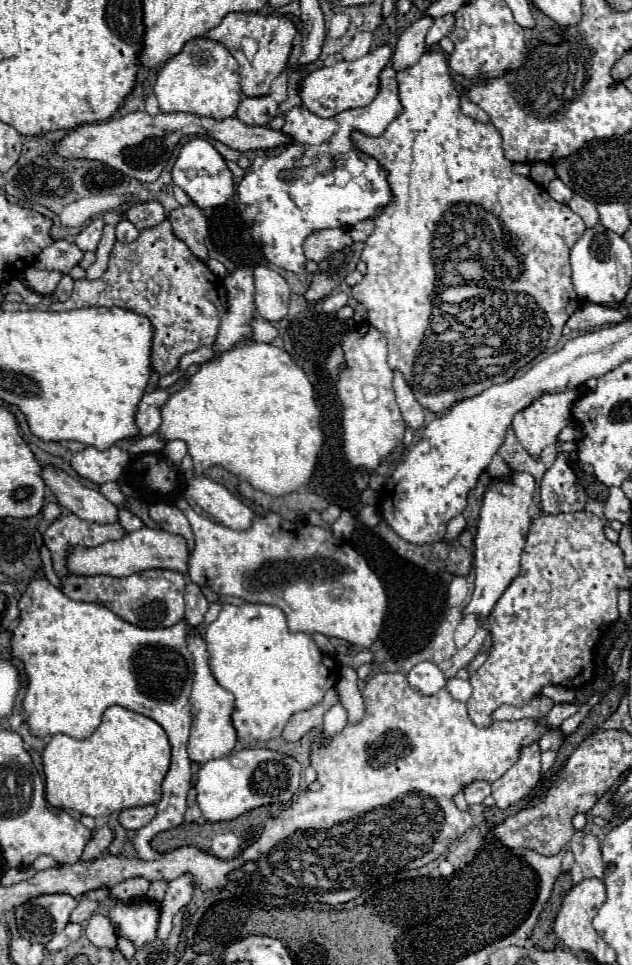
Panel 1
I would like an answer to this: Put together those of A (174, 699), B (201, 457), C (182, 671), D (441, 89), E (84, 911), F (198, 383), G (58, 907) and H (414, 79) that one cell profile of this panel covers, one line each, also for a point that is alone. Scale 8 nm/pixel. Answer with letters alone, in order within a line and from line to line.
A C
B F
D H
E
G

